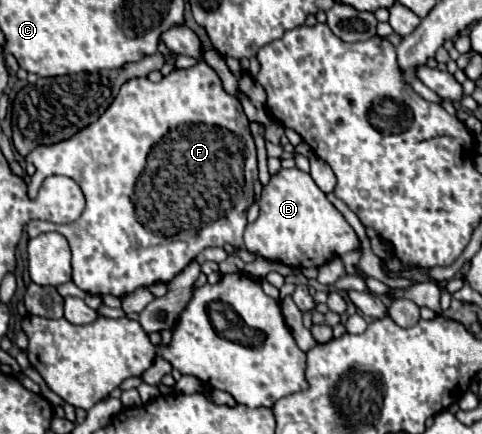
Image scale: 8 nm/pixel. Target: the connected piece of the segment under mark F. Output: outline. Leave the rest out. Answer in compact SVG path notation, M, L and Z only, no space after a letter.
M202 60L192 68L172 70L158 84L150 82L148 78L132 78L130 82L126 82L120 88L114 102L108 106L108 110L94 124L86 126L86 130L80 130L78 134L74 134L74 138L68 138L66 142L60 142L60 144L54 144L54 146L34 148L26 156L26 160L36 166L36 174L32 176L32 182L28 186L30 198L36 198L38 190L42 186L42 180L46 180L48 176L54 176L54 174L72 178L86 196L86 208L84 208L82 216L76 222L72 222L72 224L52 224L52 222L44 222L44 220L32 220L26 228L26 232L28 232L30 238L34 238L36 234L44 234L44 232L64 234L68 238L70 250L72 250L72 280L78 288L82 288L88 294L98 294L98 296L100 294L112 294L112 296L122 298L122 296L134 292L140 286L152 286L154 282L170 282L178 272L182 272L196 258L196 254L200 254L208 246L218 246L218 248L222 248L224 244L230 244L234 248L244 246L242 244L242 234L244 234L244 228L246 228L246 210L254 200L254 180L258 176L256 144L254 144L254 138L252 138L252 132L250 132L250 122L248 122L248 118L242 110L242 104L234 96L224 92L218 74Z

